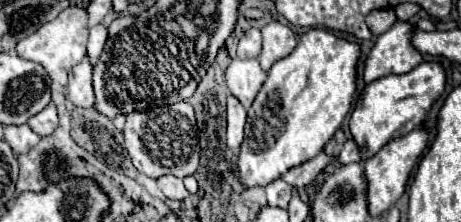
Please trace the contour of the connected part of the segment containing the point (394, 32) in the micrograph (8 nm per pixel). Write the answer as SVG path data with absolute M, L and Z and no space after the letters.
M395 21L395 25L377 37L365 61L365 83L371 83L385 75L409 73L423 61L423 55L411 47L411 31L417 27L409 21Z

